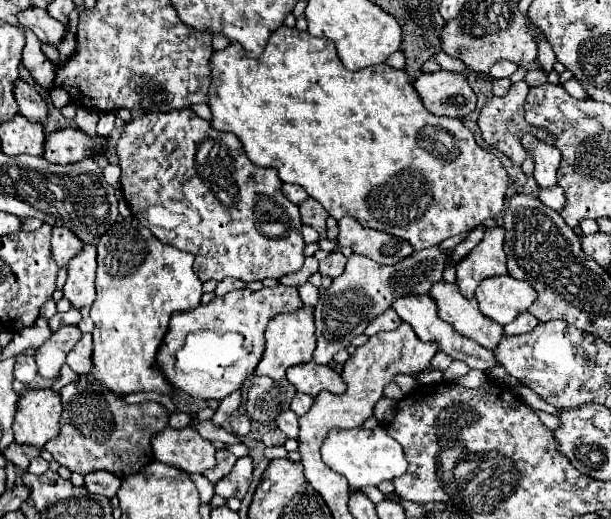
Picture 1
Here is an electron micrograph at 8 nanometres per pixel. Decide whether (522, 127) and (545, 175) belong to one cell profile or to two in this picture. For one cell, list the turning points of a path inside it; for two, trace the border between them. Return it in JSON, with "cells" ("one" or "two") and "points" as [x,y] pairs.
{"cells":"two","points":[[528,153],[521,144],[521,138],[525,134],[532,134],[535,138],[554,145]]}

